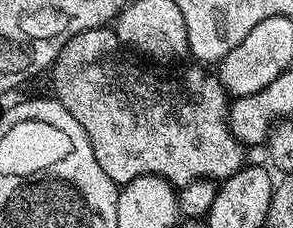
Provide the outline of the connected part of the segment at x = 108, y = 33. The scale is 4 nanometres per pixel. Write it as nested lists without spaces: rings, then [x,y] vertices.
[[[98,26],[77,32],[73,40],[61,48],[49,71],[55,85],[54,97],[85,128],[93,156],[101,164],[101,172],[117,184],[126,184],[141,176],[157,176],[178,188],[198,178],[222,180],[243,169],[245,146],[235,138],[228,122],[229,95],[214,69],[203,64],[180,65],[180,70],[154,70],[138,66],[126,58],[124,47],[114,29]]]

